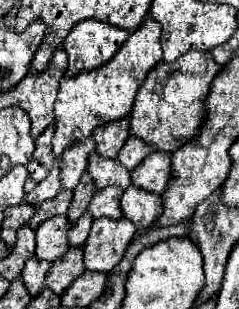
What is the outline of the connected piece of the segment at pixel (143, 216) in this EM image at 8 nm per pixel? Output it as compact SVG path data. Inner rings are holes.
M130 186L122 194L122 212L128 220L132 220L138 228L152 226L156 216L162 212L162 196L154 192L144 192L142 188Z

